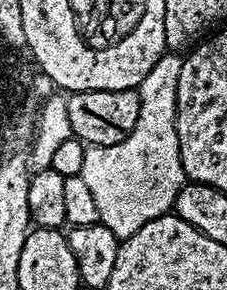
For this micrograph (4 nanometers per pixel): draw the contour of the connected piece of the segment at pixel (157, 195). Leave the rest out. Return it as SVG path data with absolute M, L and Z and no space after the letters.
M178 52L163 53L149 70L148 76L144 76L136 88L139 100L136 126L124 141L110 146L89 145L84 154L84 168L80 174L95 199L99 222L107 226L119 240L132 237L141 226L171 211L176 196L186 185L186 173L180 164L179 134L176 132L176 92L182 59L183 55Z

